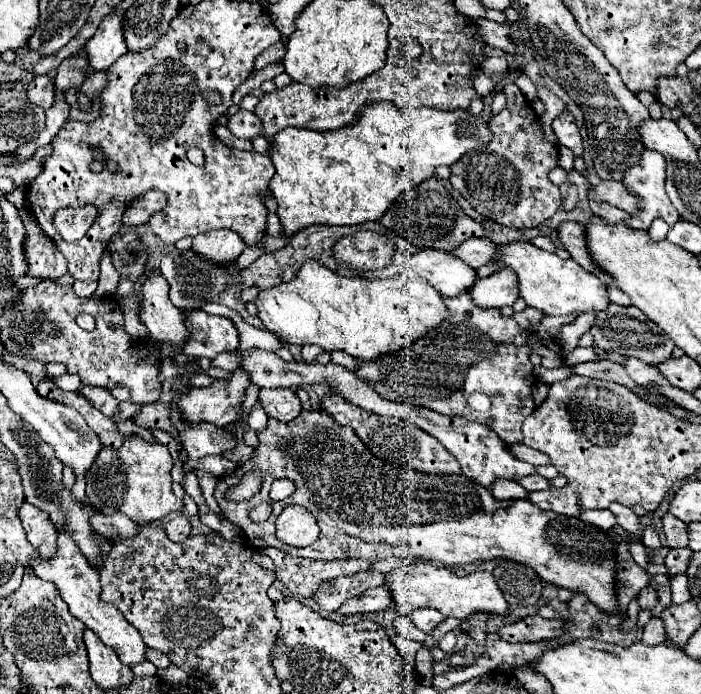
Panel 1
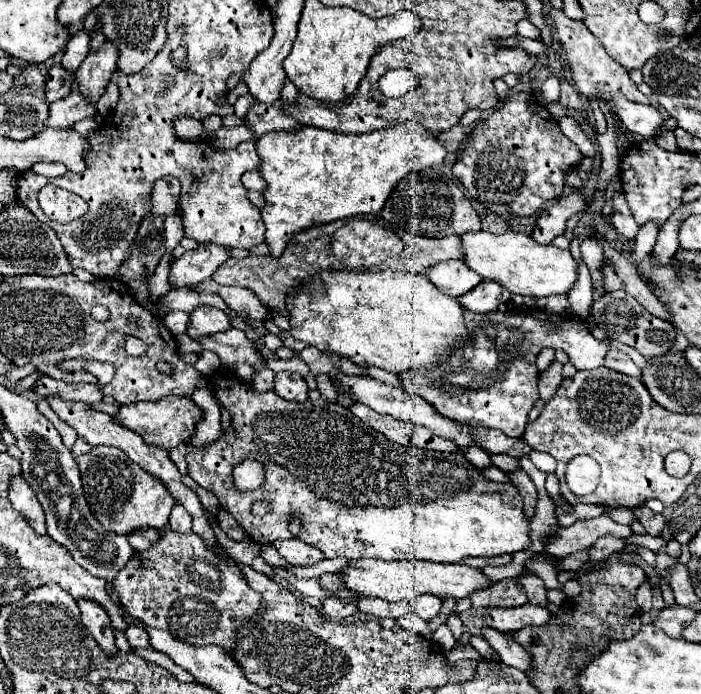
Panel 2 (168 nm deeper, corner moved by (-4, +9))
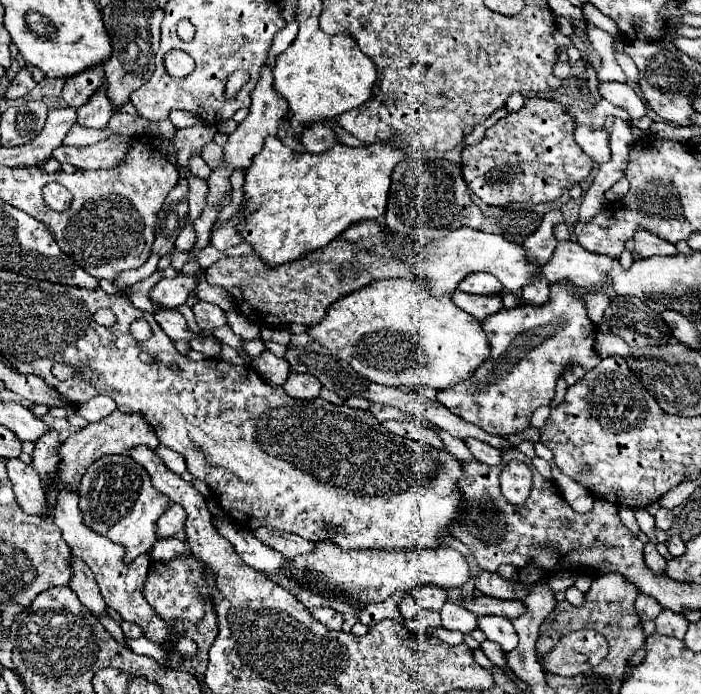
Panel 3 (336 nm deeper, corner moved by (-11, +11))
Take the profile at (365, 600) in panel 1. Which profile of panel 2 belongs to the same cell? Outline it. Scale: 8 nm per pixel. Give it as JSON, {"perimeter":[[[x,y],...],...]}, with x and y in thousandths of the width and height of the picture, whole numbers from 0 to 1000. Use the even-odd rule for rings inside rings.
{"perimeter":[[[462,863],[459,866],[459,875],[462,875],[462,883],[468,892],[476,892],[476,895],[485,895],[485,892],[494,892],[499,886],[505,886],[508,880],[502,880],[502,869],[491,866],[485,869],[482,863]]]}

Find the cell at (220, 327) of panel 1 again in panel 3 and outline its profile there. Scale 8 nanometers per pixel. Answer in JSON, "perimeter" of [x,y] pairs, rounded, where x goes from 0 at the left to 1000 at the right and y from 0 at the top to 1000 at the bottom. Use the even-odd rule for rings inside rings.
{"perimeter":[[[284,434],[284,437],[278,437],[275,448],[278,448],[278,463],[281,463],[281,468],[287,474],[310,474],[310,471],[324,468],[321,448],[315,442],[310,442],[310,439]]]}

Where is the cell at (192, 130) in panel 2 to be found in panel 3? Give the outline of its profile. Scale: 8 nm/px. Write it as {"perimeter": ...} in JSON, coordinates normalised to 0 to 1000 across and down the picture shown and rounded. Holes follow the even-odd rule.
{"perimeter":[[[247,160],[247,163],[241,166],[241,171],[244,171],[244,177],[247,177],[252,186],[275,183],[275,180],[281,177],[281,169],[278,169],[275,163],[270,163],[270,160]]]}

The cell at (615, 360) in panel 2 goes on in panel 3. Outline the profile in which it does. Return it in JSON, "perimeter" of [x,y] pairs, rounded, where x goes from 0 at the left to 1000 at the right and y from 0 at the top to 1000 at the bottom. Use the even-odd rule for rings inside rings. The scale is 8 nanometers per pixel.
{"perimeter":[[[860,477],[852,480],[852,506],[860,514],[869,514],[869,512],[897,514],[900,512],[900,500],[886,486],[872,483],[872,480],[860,480]]]}

